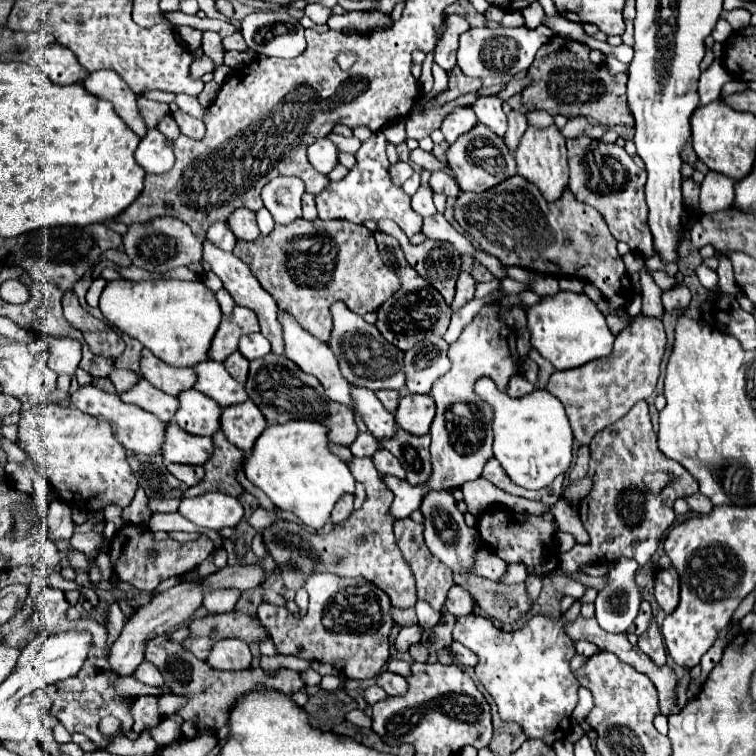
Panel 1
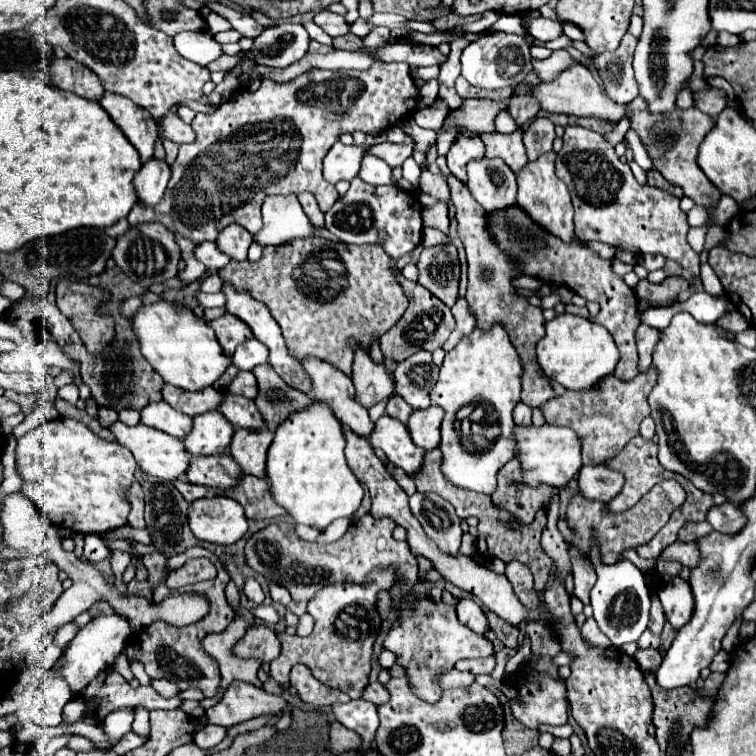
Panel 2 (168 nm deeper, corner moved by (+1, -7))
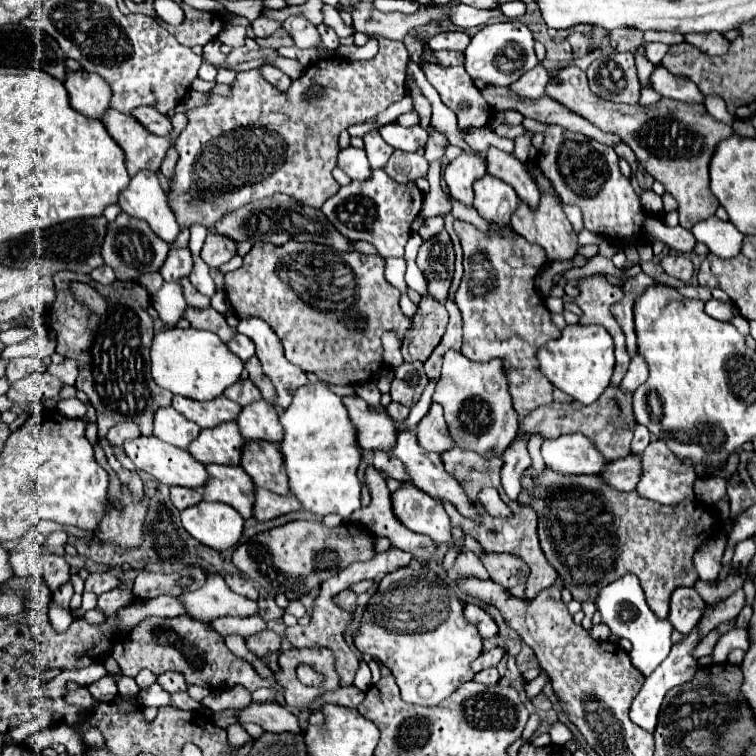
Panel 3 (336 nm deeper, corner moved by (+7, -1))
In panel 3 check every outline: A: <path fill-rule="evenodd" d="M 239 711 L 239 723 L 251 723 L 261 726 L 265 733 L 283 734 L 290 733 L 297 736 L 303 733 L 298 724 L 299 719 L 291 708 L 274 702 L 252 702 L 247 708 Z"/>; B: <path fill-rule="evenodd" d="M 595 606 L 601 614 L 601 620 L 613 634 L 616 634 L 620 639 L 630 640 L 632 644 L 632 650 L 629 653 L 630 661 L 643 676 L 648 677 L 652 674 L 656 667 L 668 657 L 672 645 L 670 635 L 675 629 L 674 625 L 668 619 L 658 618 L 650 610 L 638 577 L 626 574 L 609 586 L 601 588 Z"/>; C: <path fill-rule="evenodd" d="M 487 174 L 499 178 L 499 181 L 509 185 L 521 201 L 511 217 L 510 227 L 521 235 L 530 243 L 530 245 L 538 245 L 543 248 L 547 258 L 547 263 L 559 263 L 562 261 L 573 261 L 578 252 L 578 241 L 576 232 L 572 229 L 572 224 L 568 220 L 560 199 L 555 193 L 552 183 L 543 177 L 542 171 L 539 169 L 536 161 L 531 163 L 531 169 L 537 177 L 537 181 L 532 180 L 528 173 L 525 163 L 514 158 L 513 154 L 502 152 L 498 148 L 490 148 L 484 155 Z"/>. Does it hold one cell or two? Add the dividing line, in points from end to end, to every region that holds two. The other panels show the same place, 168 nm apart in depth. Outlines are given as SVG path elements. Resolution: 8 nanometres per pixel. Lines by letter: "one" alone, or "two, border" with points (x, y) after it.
A: one
B: one
C: two, border (536, 181), (540, 192), (540, 200), (537, 207), (531, 210), (521, 203)

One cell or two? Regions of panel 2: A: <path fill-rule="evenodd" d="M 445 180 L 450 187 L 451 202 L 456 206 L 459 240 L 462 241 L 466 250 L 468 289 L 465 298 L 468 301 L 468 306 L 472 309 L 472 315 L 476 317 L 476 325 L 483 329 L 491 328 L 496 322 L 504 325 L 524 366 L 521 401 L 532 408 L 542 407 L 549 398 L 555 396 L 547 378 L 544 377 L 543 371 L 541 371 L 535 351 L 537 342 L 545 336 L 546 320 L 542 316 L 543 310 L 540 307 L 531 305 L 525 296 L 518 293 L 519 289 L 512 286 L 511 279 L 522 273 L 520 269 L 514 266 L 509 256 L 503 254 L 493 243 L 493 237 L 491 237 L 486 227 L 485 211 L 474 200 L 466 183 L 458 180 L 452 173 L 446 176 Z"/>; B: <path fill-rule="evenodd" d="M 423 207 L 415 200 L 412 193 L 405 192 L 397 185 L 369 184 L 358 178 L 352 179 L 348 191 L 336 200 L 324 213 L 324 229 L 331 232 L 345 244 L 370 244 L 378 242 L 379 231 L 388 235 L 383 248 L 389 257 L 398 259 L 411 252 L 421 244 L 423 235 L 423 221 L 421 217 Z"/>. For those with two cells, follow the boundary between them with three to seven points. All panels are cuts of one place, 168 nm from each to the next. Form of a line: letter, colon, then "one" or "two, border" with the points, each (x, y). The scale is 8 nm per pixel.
A: one
B: one

